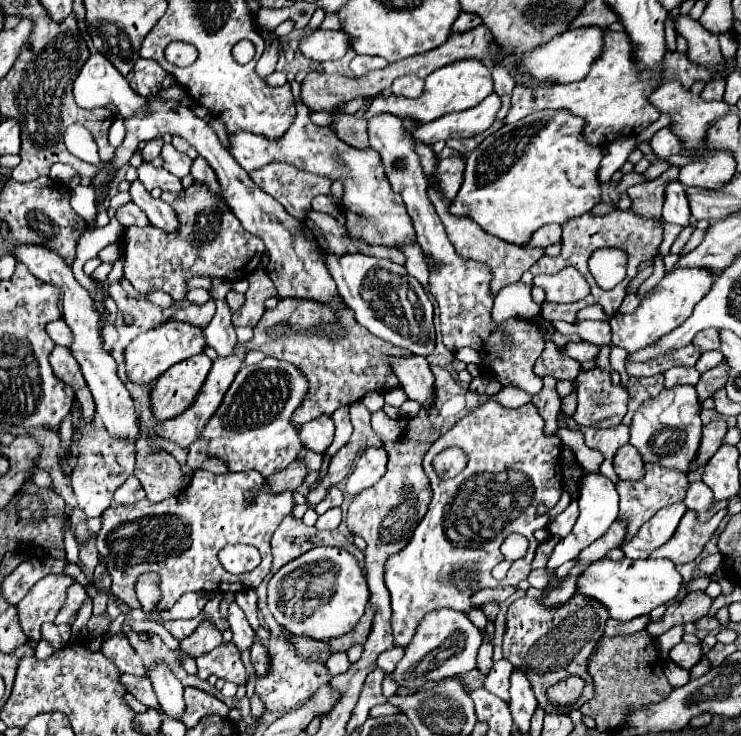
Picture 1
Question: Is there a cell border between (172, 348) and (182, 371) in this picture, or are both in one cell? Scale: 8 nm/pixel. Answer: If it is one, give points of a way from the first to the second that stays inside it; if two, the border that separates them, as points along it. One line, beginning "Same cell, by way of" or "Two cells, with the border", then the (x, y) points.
Two cells, with the border (153, 384), (163, 372), (172, 368), (177, 362), (188, 360), (203, 352)

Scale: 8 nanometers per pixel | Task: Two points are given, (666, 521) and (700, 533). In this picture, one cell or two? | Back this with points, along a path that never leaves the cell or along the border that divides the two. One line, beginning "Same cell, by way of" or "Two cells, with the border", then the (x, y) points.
Two cells, with the border (649, 558), (654, 551), (657, 551), (657, 548), (669, 543), (673, 534), (677, 531), (681, 518), (688, 509)

